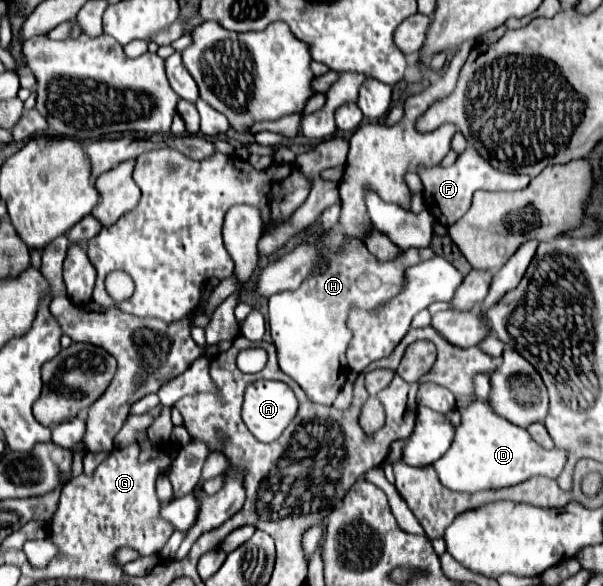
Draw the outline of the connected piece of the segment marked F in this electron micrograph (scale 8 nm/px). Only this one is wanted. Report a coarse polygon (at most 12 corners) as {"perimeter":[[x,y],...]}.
{"perimeter":[[474,146],[452,166],[416,170],[428,212],[450,226],[476,190],[522,190]]}

